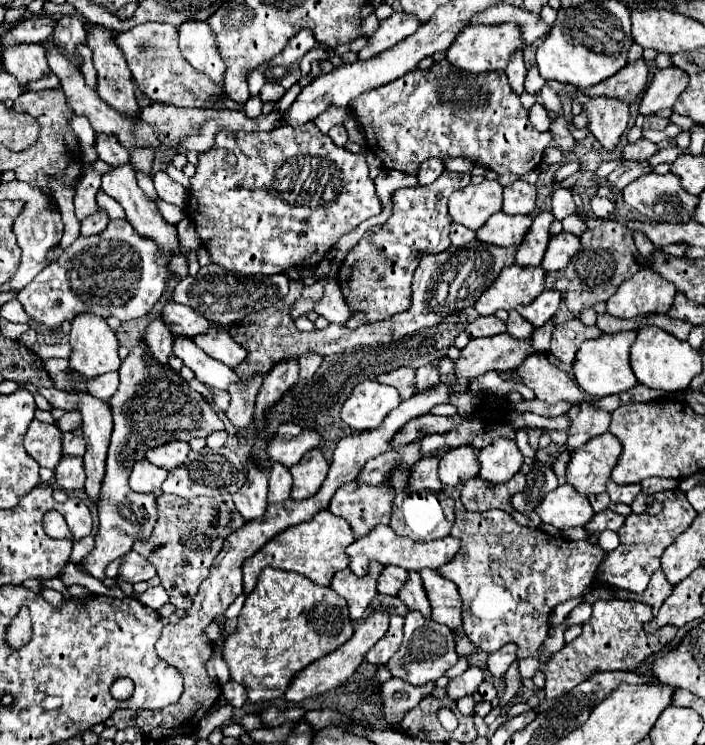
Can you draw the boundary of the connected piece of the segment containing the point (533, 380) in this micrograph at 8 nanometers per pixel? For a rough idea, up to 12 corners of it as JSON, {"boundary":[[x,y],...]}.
{"boundary":[[541,353],[519,375],[537,399],[575,405],[585,399],[565,371]]}

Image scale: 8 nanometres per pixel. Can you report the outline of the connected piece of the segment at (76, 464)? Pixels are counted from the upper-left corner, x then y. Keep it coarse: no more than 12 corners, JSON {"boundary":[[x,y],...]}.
{"boundary":[[61,455],[55,483],[65,491],[85,483],[83,457]]}

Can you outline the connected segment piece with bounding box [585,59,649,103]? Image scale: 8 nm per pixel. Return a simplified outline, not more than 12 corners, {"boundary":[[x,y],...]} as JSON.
{"boundary":[[643,59],[585,89],[587,95],[633,103],[645,91],[649,67]]}

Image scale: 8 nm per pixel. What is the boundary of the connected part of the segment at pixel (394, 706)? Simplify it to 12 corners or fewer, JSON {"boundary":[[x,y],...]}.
{"boundary":[[403,679],[385,681],[379,689],[385,721],[401,723],[435,683],[411,687]]}

